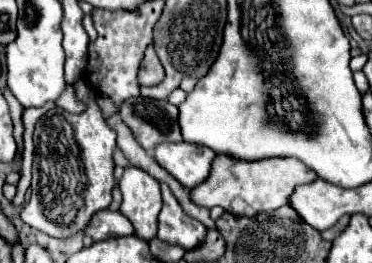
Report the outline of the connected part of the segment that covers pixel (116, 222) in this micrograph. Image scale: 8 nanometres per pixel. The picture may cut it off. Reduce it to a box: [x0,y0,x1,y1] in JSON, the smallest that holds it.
[84,210,134,242]

